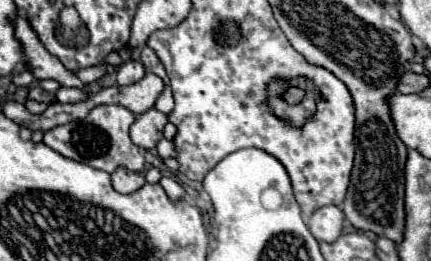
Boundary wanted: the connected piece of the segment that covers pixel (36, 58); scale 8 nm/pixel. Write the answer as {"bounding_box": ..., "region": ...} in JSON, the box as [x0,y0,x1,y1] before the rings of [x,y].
{"bounding_box":[16,17,84,89],"region":[[[20,17],[16,19],[16,37],[20,39],[20,43],[24,47],[24,55],[28,59],[28,65],[32,67],[32,73],[36,75],[38,81],[54,79],[62,87],[76,87],[76,89],[84,87],[84,83],[72,71],[68,71],[54,55],[50,55],[42,47],[42,43],[38,41],[32,27]]]}

